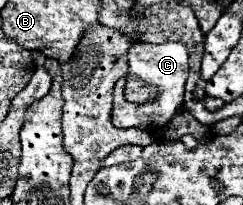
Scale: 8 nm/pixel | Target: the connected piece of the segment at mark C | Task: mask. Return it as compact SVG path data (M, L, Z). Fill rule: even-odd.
M134 42L128 48L128 70L142 80L160 88L160 98L148 104L130 104L124 100L126 80L120 78L114 86L114 106L112 106L112 124L118 128L140 128L146 132L154 132L168 124L168 120L176 114L184 100L184 82L188 78L188 50L180 42L164 42L164 44L148 44Z

